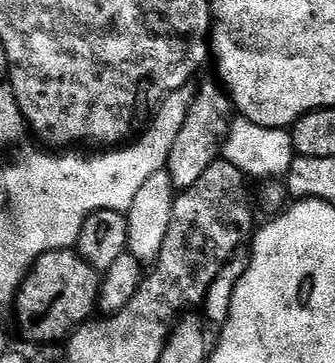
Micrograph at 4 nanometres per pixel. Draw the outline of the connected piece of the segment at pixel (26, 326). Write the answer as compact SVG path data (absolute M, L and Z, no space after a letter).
M61 248L45 252L22 281L16 297L18 324L23 334L30 340L38 340L34 342L65 341L70 333L95 315L102 279L98 269L77 251Z

